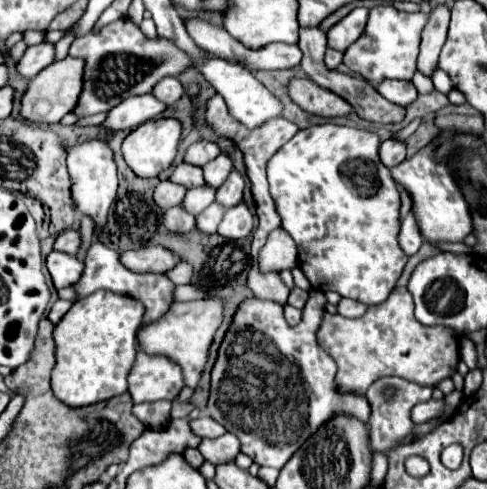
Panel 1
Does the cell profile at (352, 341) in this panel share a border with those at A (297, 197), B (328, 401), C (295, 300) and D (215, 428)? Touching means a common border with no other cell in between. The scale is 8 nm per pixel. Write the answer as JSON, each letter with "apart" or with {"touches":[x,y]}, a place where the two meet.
{"A":{"touches":[385,299]},"B":{"touches":[333,360]},"C":"apart","D":"apart"}

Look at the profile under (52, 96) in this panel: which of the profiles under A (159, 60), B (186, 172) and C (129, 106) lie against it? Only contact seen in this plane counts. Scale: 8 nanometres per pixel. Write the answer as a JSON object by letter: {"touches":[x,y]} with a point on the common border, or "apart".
{"A":{"touches":[82,78]},"B":"apart","C":"apart"}

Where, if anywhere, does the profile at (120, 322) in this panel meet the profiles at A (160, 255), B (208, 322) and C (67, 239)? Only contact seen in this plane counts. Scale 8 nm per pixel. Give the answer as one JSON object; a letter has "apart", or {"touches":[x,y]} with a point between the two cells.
{"A":"apart","B":{"touches":[136,336]},"C":"apart"}

